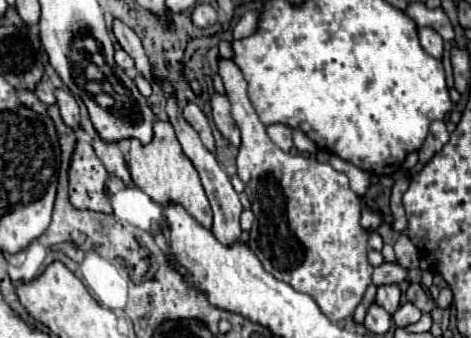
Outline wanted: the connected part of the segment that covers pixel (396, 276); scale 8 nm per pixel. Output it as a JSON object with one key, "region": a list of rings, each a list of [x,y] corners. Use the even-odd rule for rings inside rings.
{"region":[[[383,263],[381,267],[377,267],[373,271],[373,285],[381,287],[381,285],[391,285],[391,283],[401,283],[405,279],[407,271],[403,267],[399,267],[397,263]]]}

